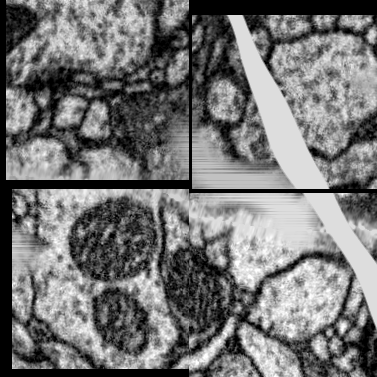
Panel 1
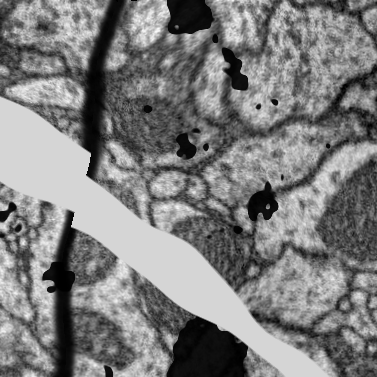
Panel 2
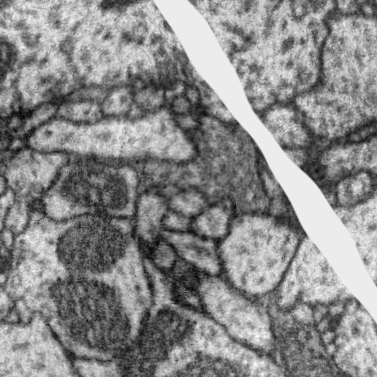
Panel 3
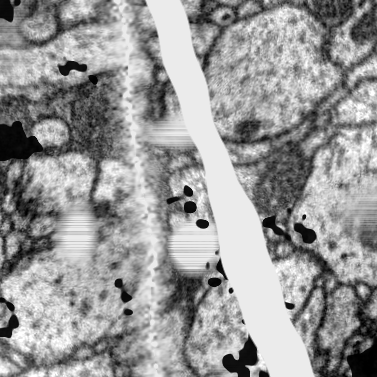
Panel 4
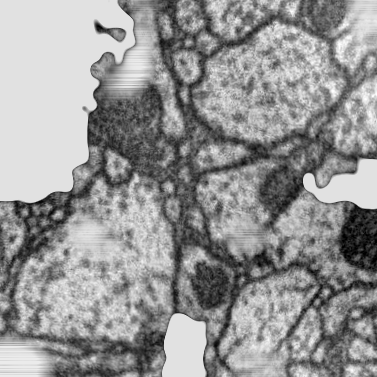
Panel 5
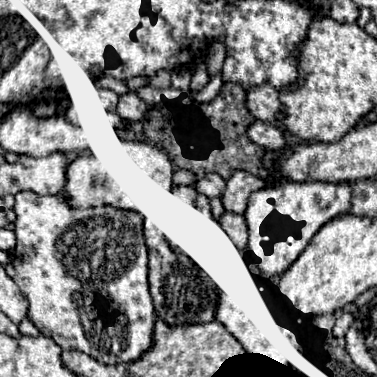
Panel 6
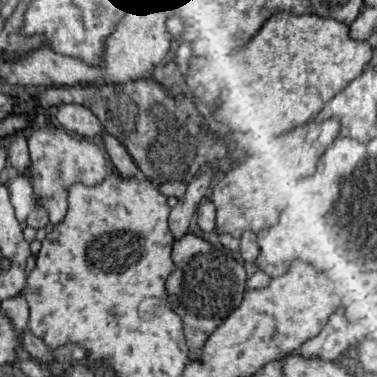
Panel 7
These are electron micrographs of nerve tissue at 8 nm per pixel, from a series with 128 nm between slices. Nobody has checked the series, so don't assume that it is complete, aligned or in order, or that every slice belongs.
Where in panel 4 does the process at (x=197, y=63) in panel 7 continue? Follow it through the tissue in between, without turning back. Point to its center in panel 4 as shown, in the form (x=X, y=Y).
(x=200, y=34)

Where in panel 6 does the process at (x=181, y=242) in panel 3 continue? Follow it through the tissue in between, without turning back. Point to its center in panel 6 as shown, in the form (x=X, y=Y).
(x=236, y=225)

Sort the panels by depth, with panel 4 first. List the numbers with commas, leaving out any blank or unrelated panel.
4, 5, 7, 2, 1, 6, 3

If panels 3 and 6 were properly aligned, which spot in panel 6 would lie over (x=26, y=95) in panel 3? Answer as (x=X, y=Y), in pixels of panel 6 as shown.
(x=30, y=85)

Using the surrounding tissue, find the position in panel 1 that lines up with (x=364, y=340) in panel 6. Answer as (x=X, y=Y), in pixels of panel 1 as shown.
(x=353, y=355)

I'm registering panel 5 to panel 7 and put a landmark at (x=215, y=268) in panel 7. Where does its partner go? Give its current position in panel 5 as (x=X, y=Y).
(x=216, y=266)

